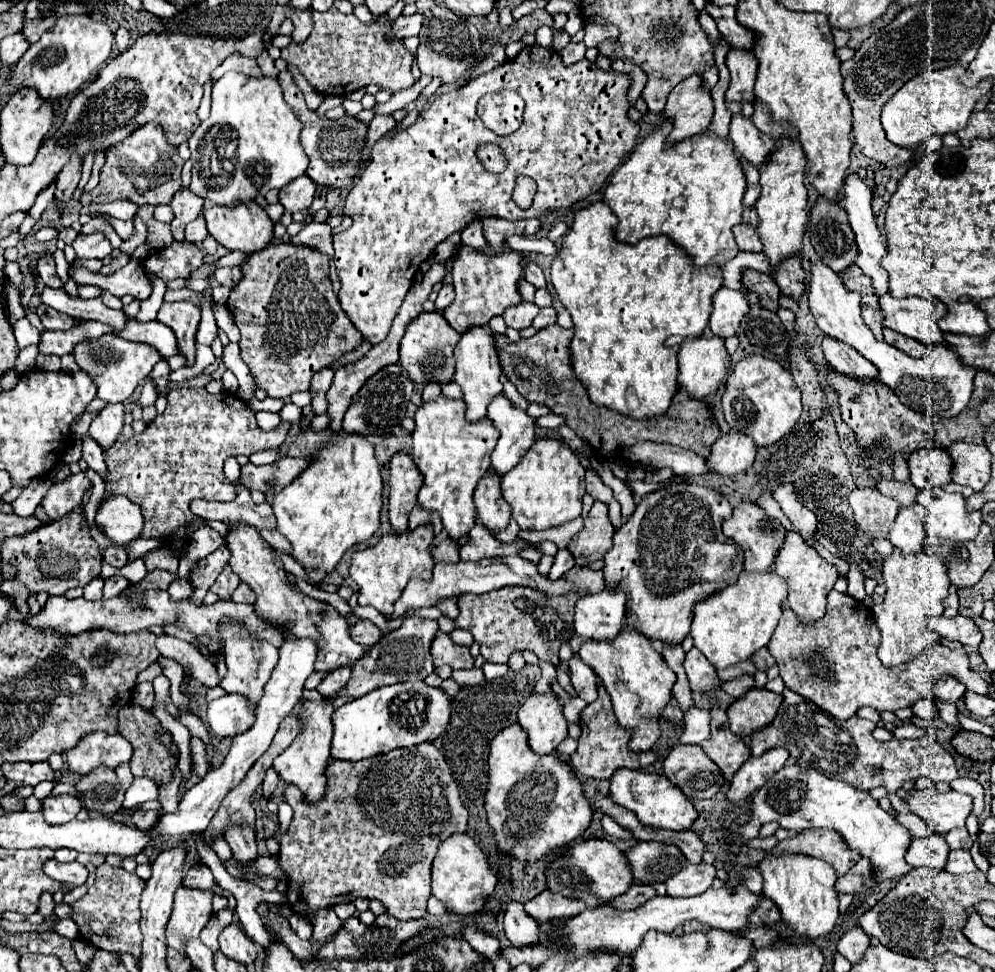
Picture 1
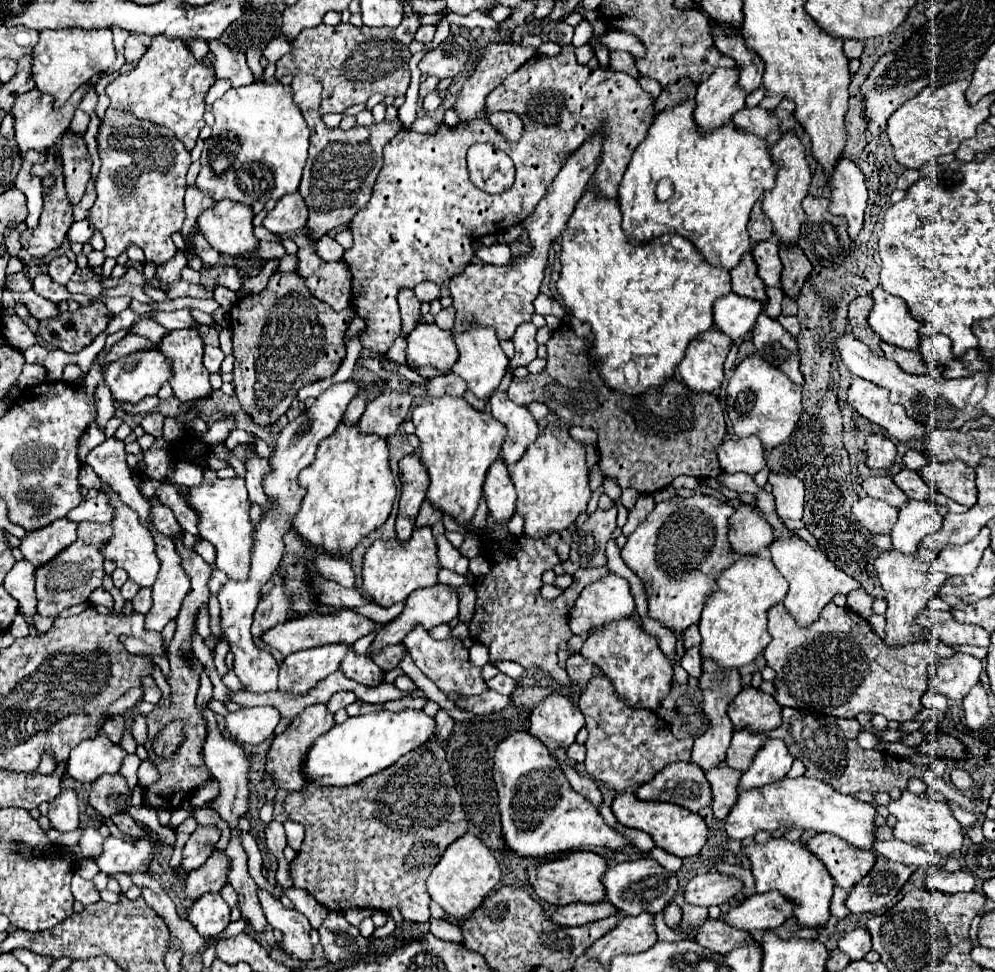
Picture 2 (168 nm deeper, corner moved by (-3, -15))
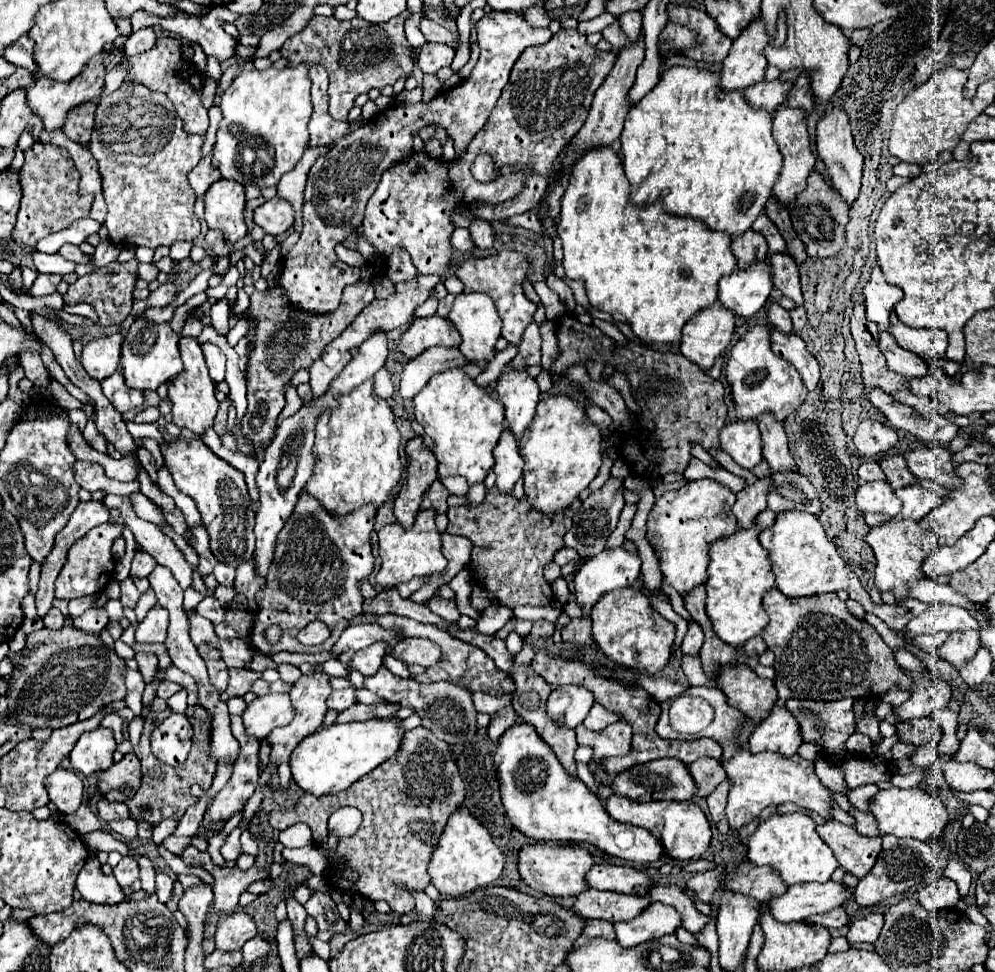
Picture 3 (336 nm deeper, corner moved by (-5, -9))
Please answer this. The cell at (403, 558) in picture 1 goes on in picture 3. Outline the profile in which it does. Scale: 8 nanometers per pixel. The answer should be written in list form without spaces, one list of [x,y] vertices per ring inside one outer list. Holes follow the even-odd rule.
[[[421,510],[411,530],[401,528],[397,522],[381,528],[379,554],[381,554],[381,570],[377,574],[377,584],[383,588],[393,588],[401,582],[409,582],[415,574],[431,576],[433,572],[445,570],[447,560],[441,554],[441,534],[435,528],[435,510]]]

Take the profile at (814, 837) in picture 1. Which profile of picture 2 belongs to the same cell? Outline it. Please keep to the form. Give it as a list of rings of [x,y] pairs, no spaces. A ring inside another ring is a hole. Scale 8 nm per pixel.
[[[815,834],[807,842],[807,850],[815,854],[837,886],[851,890],[875,864],[871,852],[857,852],[851,844],[833,834]]]

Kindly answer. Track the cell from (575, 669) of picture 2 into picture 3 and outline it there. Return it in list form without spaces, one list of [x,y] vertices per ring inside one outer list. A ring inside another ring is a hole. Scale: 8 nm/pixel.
[[[583,612],[581,618],[571,618],[571,622],[561,630],[561,638],[565,642],[577,642],[583,646],[589,646],[593,642],[591,638],[591,618]]]

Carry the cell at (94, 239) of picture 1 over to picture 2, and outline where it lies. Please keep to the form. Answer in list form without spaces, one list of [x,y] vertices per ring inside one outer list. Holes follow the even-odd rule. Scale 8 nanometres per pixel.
[[[107,108],[99,128],[99,156],[103,166],[95,180],[97,200],[87,220],[105,238],[105,258],[117,258],[129,244],[141,246],[146,261],[155,266],[173,258],[177,248],[171,242],[171,234],[183,226],[185,174],[191,164],[185,146],[167,128]]]

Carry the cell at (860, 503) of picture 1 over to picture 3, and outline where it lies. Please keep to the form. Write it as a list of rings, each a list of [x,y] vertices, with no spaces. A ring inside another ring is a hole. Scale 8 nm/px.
[[[885,480],[867,482],[855,492],[857,508],[861,512],[879,512],[887,518],[895,518],[901,512],[901,502],[895,496],[893,488]]]

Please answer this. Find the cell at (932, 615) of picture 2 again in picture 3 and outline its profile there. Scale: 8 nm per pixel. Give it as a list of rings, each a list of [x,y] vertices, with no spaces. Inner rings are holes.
[[[783,510],[777,514],[775,524],[771,528],[761,530],[759,534],[761,546],[769,552],[771,558],[771,570],[775,574],[775,586],[791,598],[799,596],[813,596],[813,594],[823,594],[823,592],[837,592],[837,590],[847,590],[851,594],[851,600],[859,602],[865,612],[877,614],[891,630],[905,630],[907,622],[927,608],[927,604],[917,602],[917,600],[907,600],[903,606],[877,606],[871,602],[869,594],[861,586],[859,578],[851,572],[851,568],[845,564],[845,560],[837,554],[837,548],[833,542],[827,540],[825,530],[817,516],[807,514],[807,512],[797,512],[797,510]]]

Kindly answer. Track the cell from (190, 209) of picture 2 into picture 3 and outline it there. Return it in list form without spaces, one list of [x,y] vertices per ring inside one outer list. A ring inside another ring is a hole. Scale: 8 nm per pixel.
[[[213,152],[209,156],[203,156],[201,162],[189,172],[189,184],[195,190],[197,196],[203,196],[207,192],[207,188],[221,178],[221,172],[213,166]]]

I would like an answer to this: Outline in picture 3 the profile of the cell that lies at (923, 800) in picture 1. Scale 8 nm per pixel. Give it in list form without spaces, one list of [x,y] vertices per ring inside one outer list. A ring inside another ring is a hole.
[[[923,788],[879,790],[875,798],[869,800],[869,812],[875,816],[881,834],[893,834],[897,838],[917,838],[923,842],[941,836],[947,822],[951,820],[947,808],[937,798],[927,794]]]

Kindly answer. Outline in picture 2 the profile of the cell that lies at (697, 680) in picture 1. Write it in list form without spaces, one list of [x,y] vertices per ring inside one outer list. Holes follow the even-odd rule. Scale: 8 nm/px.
[[[695,646],[695,648],[685,650],[683,660],[681,660],[681,666],[687,670],[687,674],[689,674],[689,676],[699,678],[699,676],[701,676],[701,672],[703,672],[701,662],[703,662],[703,658],[701,658],[701,654],[699,654],[699,648]]]

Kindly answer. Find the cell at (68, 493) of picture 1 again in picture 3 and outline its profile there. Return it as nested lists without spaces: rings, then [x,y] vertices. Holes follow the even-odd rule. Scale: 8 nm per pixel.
[[[109,494],[109,496],[105,496],[103,502],[107,502],[109,508],[121,510],[121,518],[125,520],[125,524],[135,534],[135,540],[137,540],[141,550],[149,552],[161,566],[167,566],[183,590],[191,588],[195,568],[185,560],[183,552],[175,546],[175,542],[171,538],[167,538],[155,524],[141,520],[135,514],[129,496]]]

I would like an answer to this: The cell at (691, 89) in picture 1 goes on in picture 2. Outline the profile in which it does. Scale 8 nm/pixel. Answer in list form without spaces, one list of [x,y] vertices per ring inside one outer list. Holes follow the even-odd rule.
[[[717,68],[699,88],[695,96],[693,120],[701,134],[713,132],[731,122],[733,114],[745,104],[747,94],[737,84],[737,68]]]

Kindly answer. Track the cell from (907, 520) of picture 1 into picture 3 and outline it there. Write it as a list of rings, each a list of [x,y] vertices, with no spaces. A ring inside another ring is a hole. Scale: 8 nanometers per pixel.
[[[919,482],[899,488],[895,490],[895,494],[903,502],[903,508],[901,508],[903,518],[911,518],[911,520],[923,518],[927,512],[931,512],[935,506],[941,504],[941,498],[935,492],[923,488]]]

